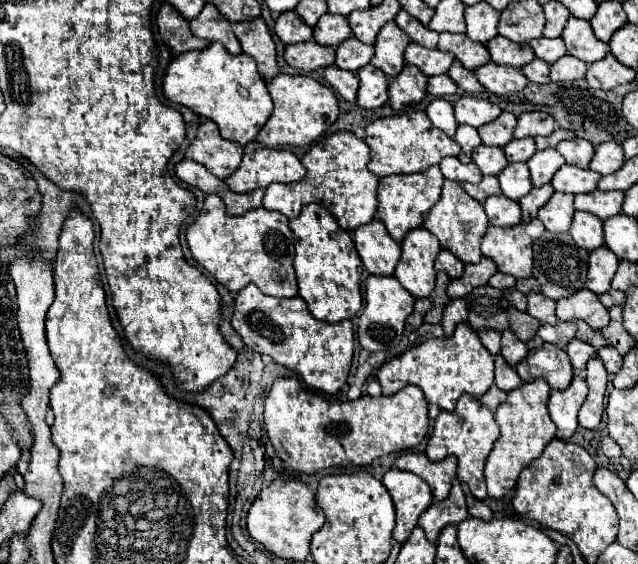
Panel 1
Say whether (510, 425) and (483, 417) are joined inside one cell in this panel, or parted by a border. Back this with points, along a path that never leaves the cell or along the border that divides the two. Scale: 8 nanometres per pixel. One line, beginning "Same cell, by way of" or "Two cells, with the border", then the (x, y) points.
Two cells, with the border (488, 497), (484, 467), (491, 450), (494, 448), (495, 442), (500, 436), (500, 428), (495, 420), (494, 413)

